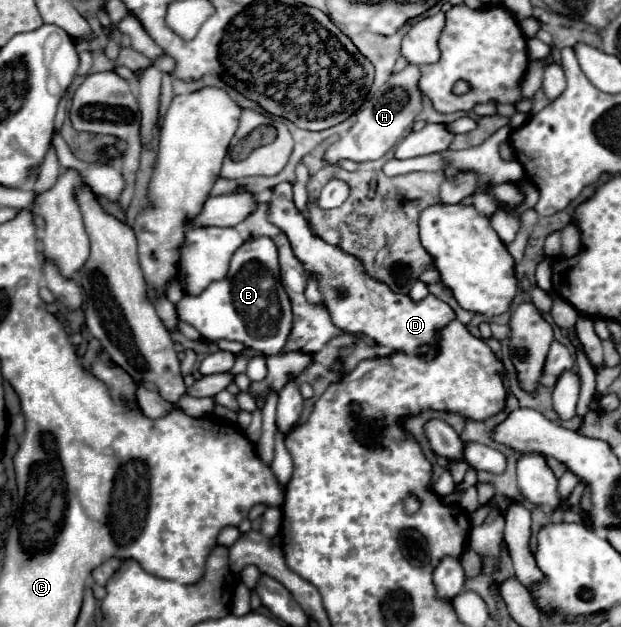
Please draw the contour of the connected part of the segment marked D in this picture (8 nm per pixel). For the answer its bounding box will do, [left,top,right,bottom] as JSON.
[267,181,455,359]

